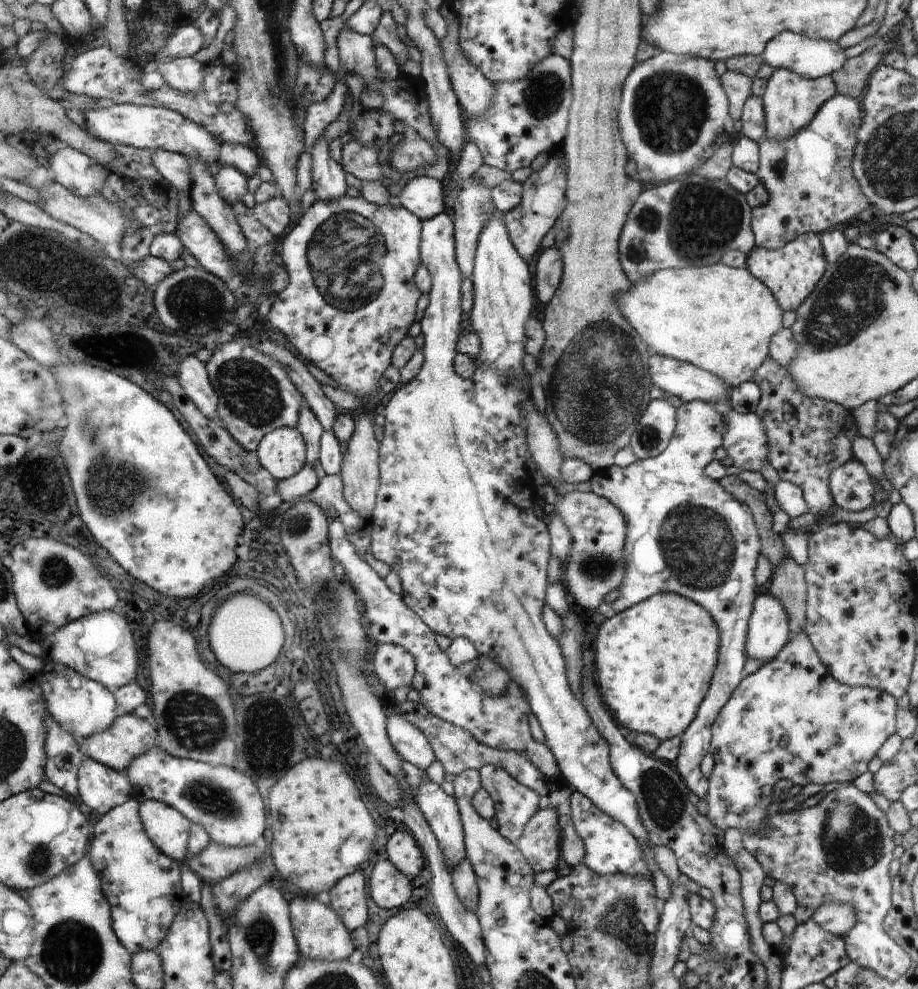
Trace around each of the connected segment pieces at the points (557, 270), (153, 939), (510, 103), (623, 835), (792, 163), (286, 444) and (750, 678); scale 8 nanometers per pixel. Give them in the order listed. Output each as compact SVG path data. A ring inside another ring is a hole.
M556 247L542 249L538 255L539 261L536 262L537 295L540 302L548 304L563 278L563 262L561 254Z
M134 797L105 812L94 831L89 854L101 873L106 896L113 905L114 928L135 955L161 947L188 900L183 884L184 864L154 844L142 820L141 803Z
M550 54L536 63L524 79L513 80L495 85L495 105L482 119L468 119L470 141L474 141L483 156L483 162L498 170L513 172L522 167L530 167L538 154L553 152L562 145L568 132L569 106L572 103L570 60Z
M576 790L571 796L571 821L575 833L584 843L583 863L590 870L601 875L624 873L630 876L650 877L652 879L651 871L642 858L642 852L638 848L633 833L621 822L599 809L587 796Z
M836 94L820 108L813 122L796 135L785 141L772 141L764 138L759 144L760 170L755 172L759 182L768 191L768 200L759 207L753 207L752 227L756 237L756 248L777 249L785 246L797 236L806 233L818 234L829 231L838 224L858 216L862 210L868 210L866 195L860 192L858 181L854 176L851 162L856 148L856 132L863 122L865 112L860 110L858 99Z
M280 427L269 432L257 448L257 459L276 480L297 475L305 461L305 439L297 428Z
M805 631L796 633L769 663L743 677L711 728L709 752L713 755L714 767L704 798L708 804L705 817L725 832L730 827L761 831L769 818L773 788L779 780L789 780L792 785L802 787L854 782L858 774L866 772L872 756L888 740L886 736L896 732L897 712L896 697L890 693L872 687L851 687L838 681L826 668Z

